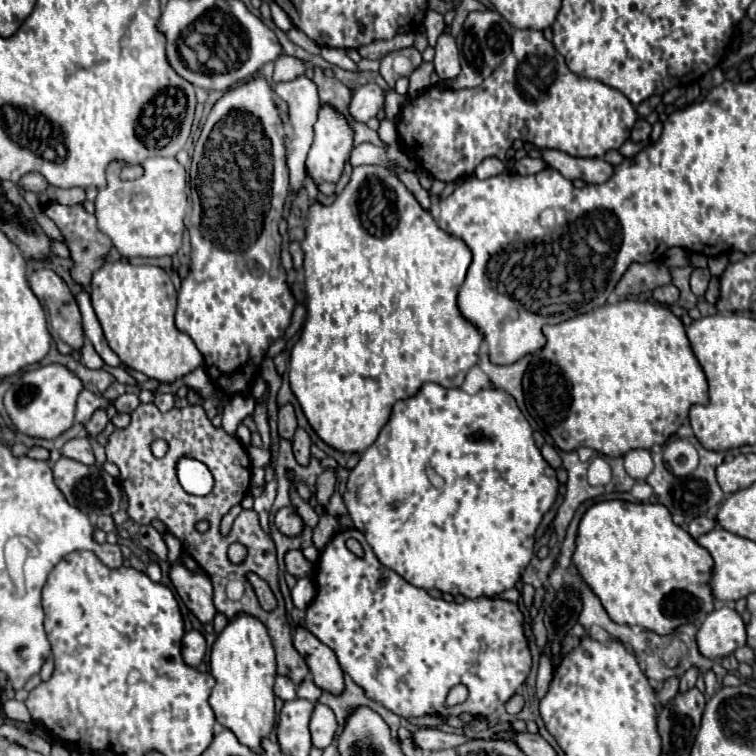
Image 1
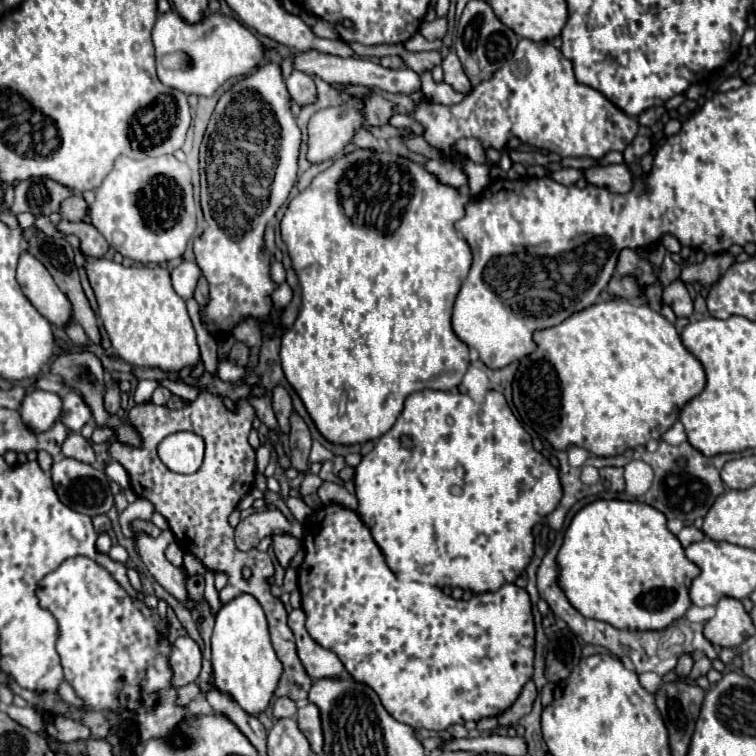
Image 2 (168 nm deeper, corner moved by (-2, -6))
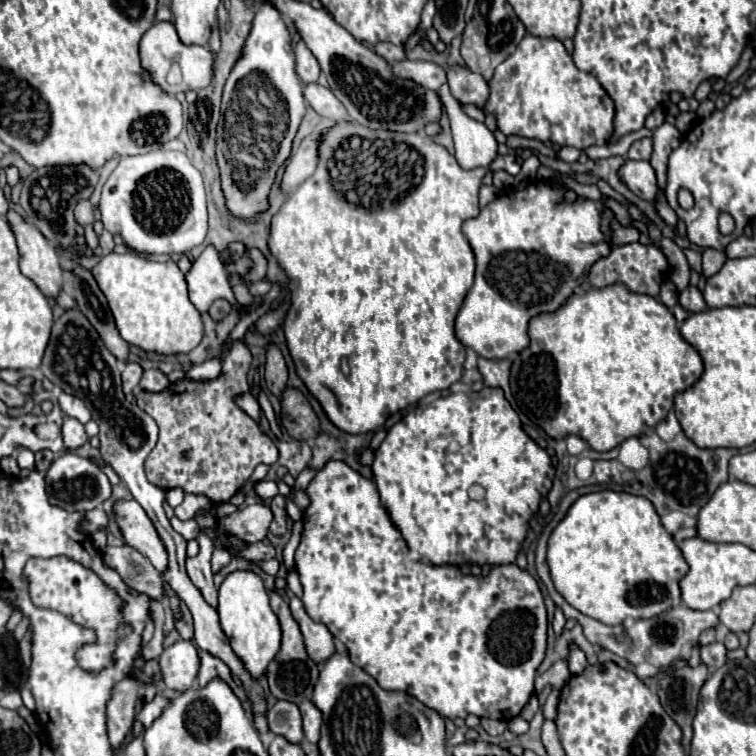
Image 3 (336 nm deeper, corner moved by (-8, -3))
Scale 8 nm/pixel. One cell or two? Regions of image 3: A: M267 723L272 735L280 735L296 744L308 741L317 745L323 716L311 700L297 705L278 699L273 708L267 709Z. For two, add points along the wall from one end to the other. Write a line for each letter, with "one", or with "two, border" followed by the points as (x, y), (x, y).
A: two, border (299, 705), (302, 723), (305, 740)

